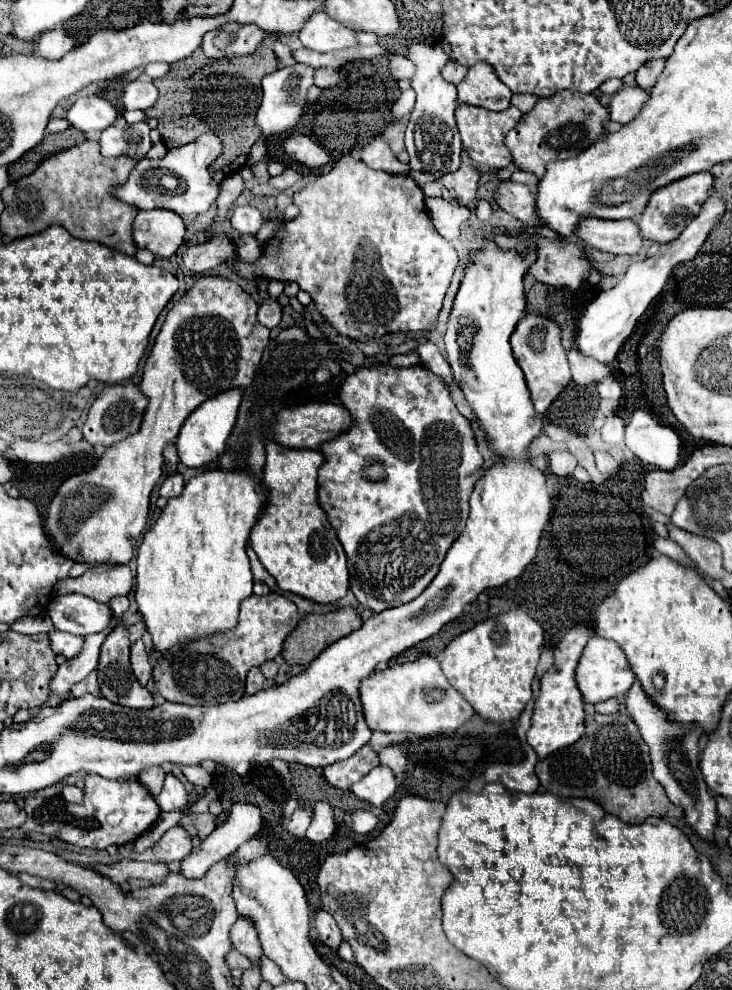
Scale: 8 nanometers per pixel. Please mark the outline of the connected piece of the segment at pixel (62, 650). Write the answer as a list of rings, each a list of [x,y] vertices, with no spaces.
[[[53,631],[53,633],[49,633],[49,645],[57,655],[63,655],[65,659],[71,659],[81,651],[83,639],[77,637],[77,635]]]

